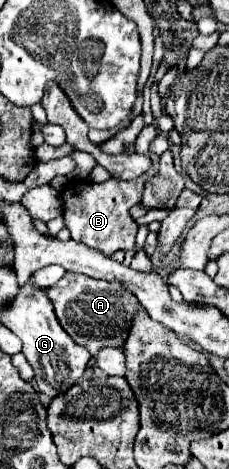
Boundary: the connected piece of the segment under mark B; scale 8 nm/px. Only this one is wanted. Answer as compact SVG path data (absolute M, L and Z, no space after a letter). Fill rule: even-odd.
M151 153L151 159L153 159L151 171L131 181L123 181L115 177L111 177L105 183L91 183L85 179L71 181L63 189L63 203L65 203L63 219L65 219L65 227L71 231L71 239L83 241L87 247L97 249L105 255L113 255L119 249L123 251L133 249L137 237L137 223L129 215L129 209L139 205L139 197L143 197L147 179L151 179L155 175L155 169L159 169L159 155Z

